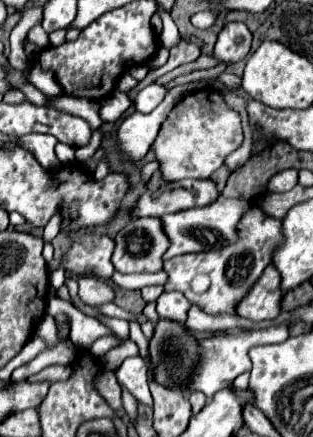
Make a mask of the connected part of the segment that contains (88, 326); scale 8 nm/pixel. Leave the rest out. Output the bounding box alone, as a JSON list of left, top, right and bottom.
[50,298,112,348]

